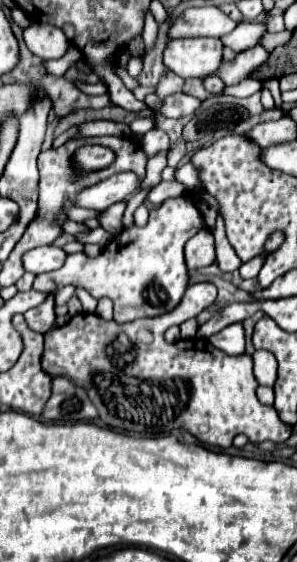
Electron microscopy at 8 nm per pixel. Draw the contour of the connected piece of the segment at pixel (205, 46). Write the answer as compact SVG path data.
M173 39L163 57L165 65L183 79L207 79L223 61L221 39Z

